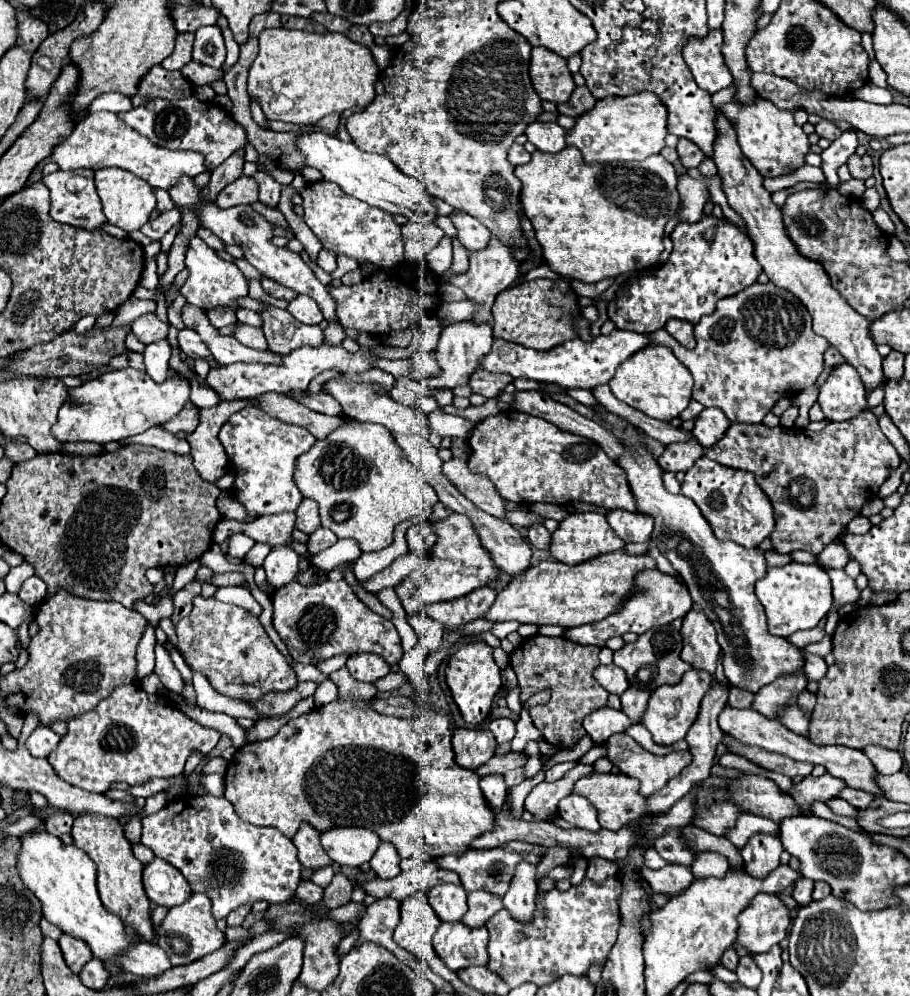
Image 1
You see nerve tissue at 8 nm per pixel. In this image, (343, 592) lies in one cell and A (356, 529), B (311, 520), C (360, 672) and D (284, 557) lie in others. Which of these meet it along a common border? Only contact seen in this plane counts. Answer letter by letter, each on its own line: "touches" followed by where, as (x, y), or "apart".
A: apart
B: apart
C: touches (374, 654)
D: touches (285, 586)

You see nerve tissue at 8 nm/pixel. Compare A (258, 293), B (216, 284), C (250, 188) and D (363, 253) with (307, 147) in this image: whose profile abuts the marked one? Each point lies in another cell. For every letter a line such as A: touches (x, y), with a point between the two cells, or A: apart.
A: apart
B: apart
C: apart
D: touches (357, 198)

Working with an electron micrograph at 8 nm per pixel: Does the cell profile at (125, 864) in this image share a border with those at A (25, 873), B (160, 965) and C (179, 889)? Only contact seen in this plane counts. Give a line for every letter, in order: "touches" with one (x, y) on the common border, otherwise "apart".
A: touches (96, 884)
B: touches (146, 941)
C: touches (144, 889)

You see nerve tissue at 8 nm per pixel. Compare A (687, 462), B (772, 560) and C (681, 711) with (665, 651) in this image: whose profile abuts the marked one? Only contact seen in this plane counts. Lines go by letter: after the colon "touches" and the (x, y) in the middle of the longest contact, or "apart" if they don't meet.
A: apart
B: apart
C: touches (672, 684)

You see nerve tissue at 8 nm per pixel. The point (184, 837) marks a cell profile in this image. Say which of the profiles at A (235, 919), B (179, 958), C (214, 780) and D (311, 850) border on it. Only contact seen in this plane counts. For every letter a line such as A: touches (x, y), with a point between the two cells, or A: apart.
A: touches (238, 907)
B: touches (211, 903)
C: touches (215, 795)
D: touches (296, 853)

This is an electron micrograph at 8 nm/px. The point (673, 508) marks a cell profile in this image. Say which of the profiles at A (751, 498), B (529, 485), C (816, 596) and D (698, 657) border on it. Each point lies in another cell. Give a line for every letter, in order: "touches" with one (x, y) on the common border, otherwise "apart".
A: touches (711, 526)
B: touches (628, 484)
C: touches (764, 609)
D: touches (711, 623)

